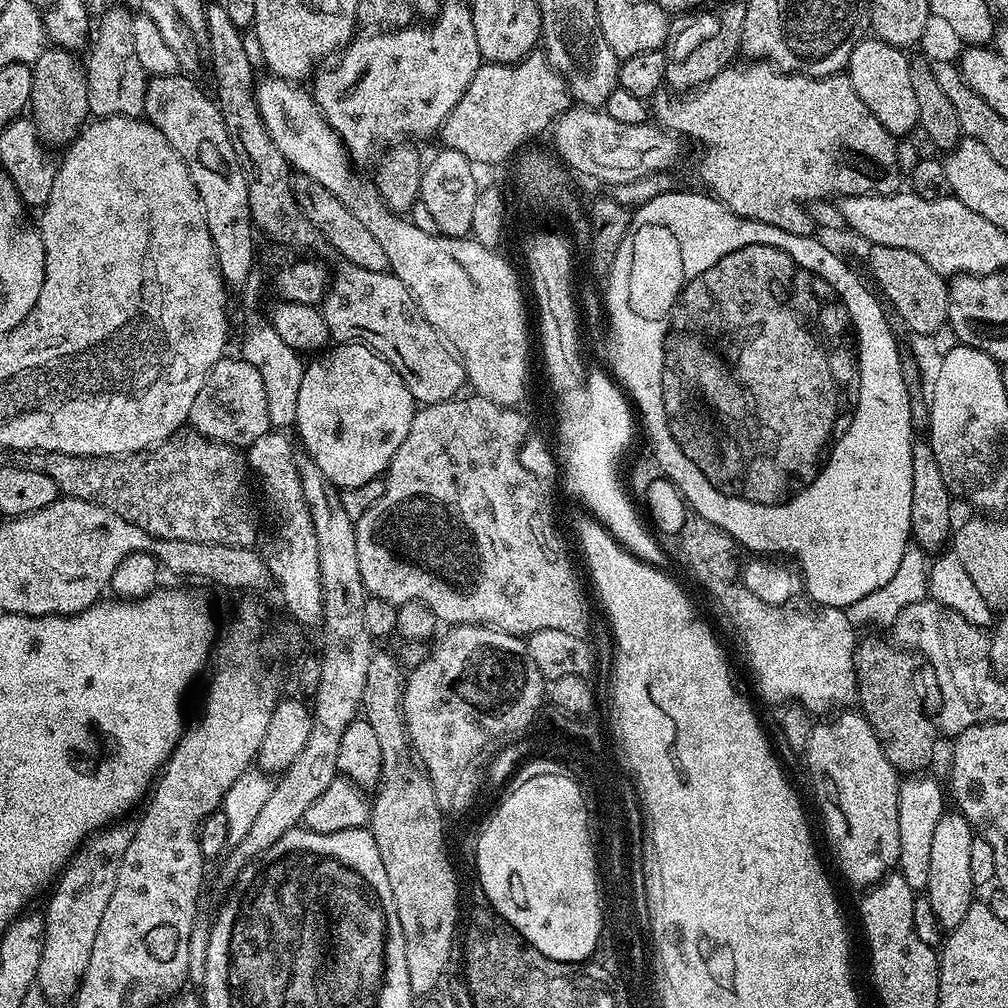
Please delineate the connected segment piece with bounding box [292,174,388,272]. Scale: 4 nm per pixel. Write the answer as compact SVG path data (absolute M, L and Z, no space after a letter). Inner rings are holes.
M299 174L292 177L292 193L306 218L320 231L324 237L324 243L330 249L340 255L347 263L354 266L362 266L362 270L374 270L382 272L388 268L388 255L382 250L378 238L362 226L362 222L353 214L341 200L332 193L322 182L314 182L314 178Z

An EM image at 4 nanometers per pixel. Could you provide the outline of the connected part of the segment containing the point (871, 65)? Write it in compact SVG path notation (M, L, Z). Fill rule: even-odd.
M865 38L854 46L848 59L846 75L854 86L854 91L862 102L866 102L870 114L886 126L886 130L897 138L907 137L908 132L916 132L918 118L918 101L914 95L914 85L910 83L910 56L903 47L887 44L882 39Z

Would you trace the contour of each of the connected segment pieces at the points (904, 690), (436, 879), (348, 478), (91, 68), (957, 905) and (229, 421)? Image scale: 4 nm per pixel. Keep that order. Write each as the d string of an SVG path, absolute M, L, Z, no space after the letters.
M868 636L856 645L856 690L858 704L862 714L870 722L886 758L900 774L920 774L932 760L936 752L937 725L924 713L924 704L920 701L920 692L916 689L916 668L907 651L901 650L895 643L883 640L880 636Z
M373 651L372 661L368 664L366 670L366 686L364 687L364 699L362 701L363 719L374 726L374 734L378 738L378 743L382 749L382 774L380 783L375 789L374 799L370 804L370 831L374 842L378 846L378 854L382 854L382 866L386 866L386 878L390 881L390 894L394 894L394 910L398 910L398 922L402 925L402 938L406 938L406 970L410 973L410 986L412 987L413 997L428 996L432 992L430 986L436 980L437 972L440 972L441 964L444 964L445 956L448 953L448 939L452 934L453 919L453 885L452 873L449 872L448 860L450 859L450 848L444 845L444 820L445 813L440 811L438 798L434 798L434 786L430 782L428 773L424 770L424 765L416 758L416 753L412 750L412 744L408 740L408 731L404 725L404 710L400 706L400 697L402 695L402 672L400 676L400 666L395 658L388 652Z
M336 344L307 361L302 374L302 386L298 386L294 428L300 431L303 451L318 466L318 470L322 470L329 484L343 490L362 486L362 482L370 482L387 473L389 462L410 430L417 407L418 402L390 362L361 344Z
M109 6L99 13L100 25L97 28L95 25L94 39L87 49L88 60L86 56L88 111L93 117L139 117L143 113L148 80L142 62L138 62L138 54L134 51L132 18L133 13L124 6Z
M948 810L934 829L934 843L930 850L930 882L926 899L934 906L941 929L950 930L966 918L966 910L974 902L974 885L970 878L970 842L974 835L972 823L958 810Z
M222 358L210 374L206 374L206 382L202 382L202 390L198 390L198 398L194 398L188 418L191 427L196 427L193 429L201 436L220 440L223 444L249 446L272 428L270 410L266 406L266 388L250 362L242 358L228 359Z

